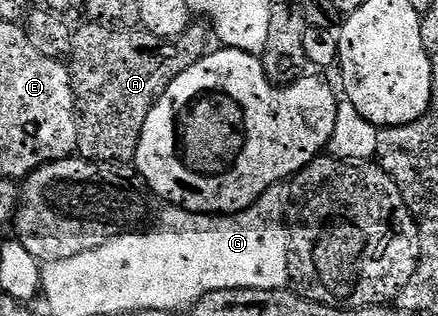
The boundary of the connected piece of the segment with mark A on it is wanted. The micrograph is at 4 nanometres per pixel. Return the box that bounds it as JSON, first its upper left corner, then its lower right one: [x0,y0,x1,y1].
[69,21,208,164]

